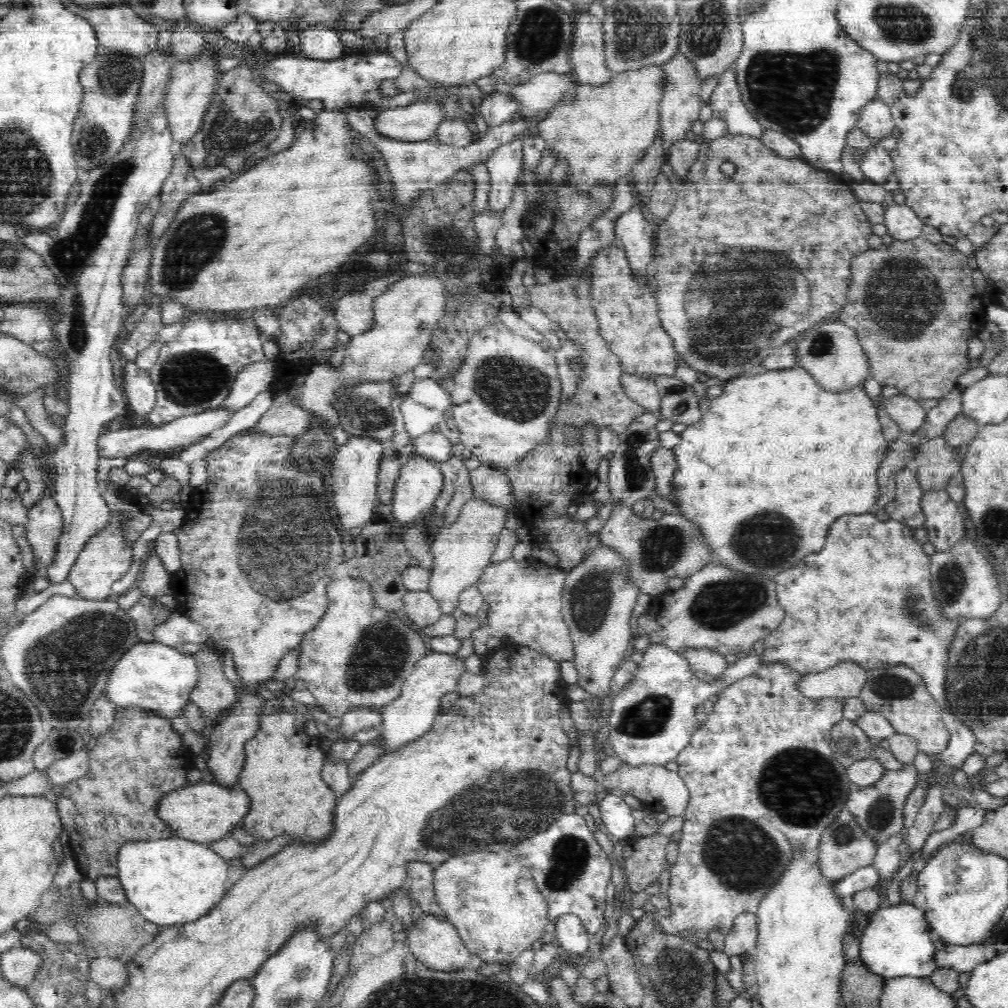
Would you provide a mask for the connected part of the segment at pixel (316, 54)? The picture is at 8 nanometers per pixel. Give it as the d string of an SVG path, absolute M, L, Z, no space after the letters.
M324 24L308 26L299 34L299 56L312 60L336 60L344 56L346 50L338 37L337 28L330 29Z

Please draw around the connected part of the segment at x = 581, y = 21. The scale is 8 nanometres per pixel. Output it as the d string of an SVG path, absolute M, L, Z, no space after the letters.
M579 7L575 16L575 34L570 52L571 75L580 84L602 86L612 80L605 57L603 22Z

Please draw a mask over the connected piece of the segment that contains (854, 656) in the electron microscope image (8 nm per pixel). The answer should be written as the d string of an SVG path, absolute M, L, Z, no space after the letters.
M874 512L842 516L830 526L824 548L800 560L794 568L774 577L779 603L784 607L784 620L776 630L763 638L763 664L786 663L804 674L822 672L842 661L854 661L869 671L884 666L906 665L918 673L930 694L938 701L939 715L949 730L948 746L939 753L939 760L948 768L962 768L966 758L975 752L974 733L958 722L949 710L946 692L946 665L949 646L961 620L950 620L941 615L932 598L930 556L916 539L914 529L889 519L880 522Z

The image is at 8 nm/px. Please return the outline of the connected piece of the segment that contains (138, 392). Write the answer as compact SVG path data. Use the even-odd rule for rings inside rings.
M134 361L124 362L122 371L128 416L137 423L145 422L157 399L149 371L139 368Z

